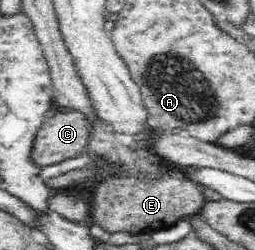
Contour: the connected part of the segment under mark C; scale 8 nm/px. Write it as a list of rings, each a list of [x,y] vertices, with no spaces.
[[[59,111],[53,118],[45,119],[44,124],[36,134],[33,149],[31,150],[34,163],[42,168],[83,154],[90,142],[91,128],[92,126],[90,126],[86,116],[77,111],[67,112],[67,114],[65,111]]]

